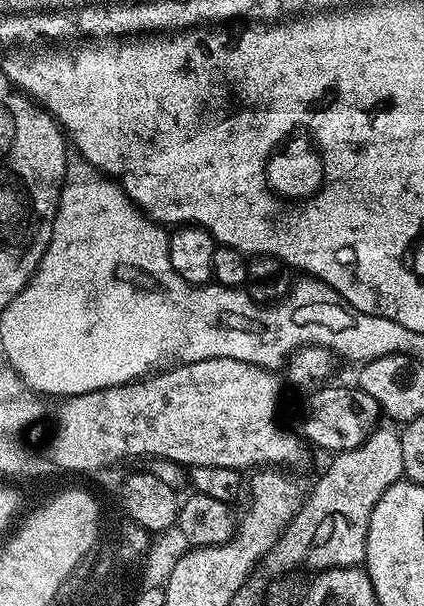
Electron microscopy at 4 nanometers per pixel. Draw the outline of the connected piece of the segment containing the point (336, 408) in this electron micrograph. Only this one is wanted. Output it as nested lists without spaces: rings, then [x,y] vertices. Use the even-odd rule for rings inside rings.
[[[319,387],[315,390],[316,393],[311,393],[307,397],[307,402],[303,405],[303,410],[299,413],[299,426],[297,426],[297,432],[302,438],[304,442],[308,446],[316,445],[319,449],[328,449],[328,454],[334,455],[337,453],[344,453],[345,451],[349,451],[353,447],[361,447],[361,443],[365,443],[365,439],[369,439],[369,435],[371,432],[380,424],[379,417],[381,418],[381,410],[379,408],[379,404],[377,403],[377,399],[373,399],[373,395],[365,395],[364,393],[360,393],[356,391],[354,388],[351,389],[321,389],[325,387]]]

